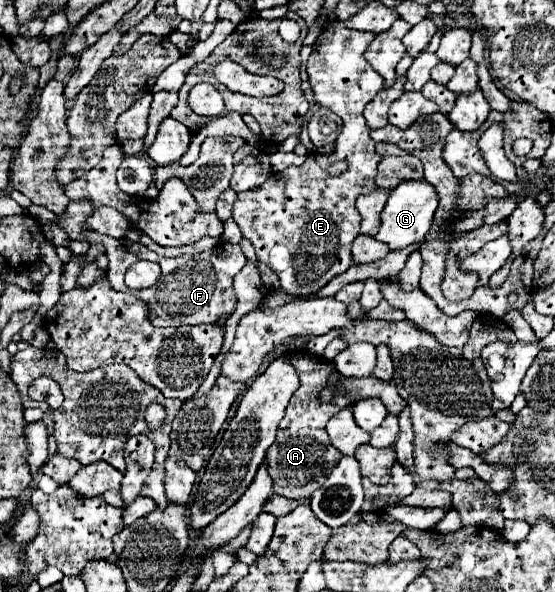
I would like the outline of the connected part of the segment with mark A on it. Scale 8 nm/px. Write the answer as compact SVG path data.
M304 351L304 353L296 355L296 359L292 357L292 363L296 365L296 371L300 375L300 387L288 403L288 409L286 409L286 415L280 423L276 441L268 449L266 457L268 457L270 477L274 479L276 495L282 495L288 499L306 499L316 489L322 487L330 469L334 469L334 465L340 459L340 451L330 445L330 439L326 433L326 423L334 413L338 413L342 407L350 405L352 399L350 397L336 397L330 403L318 401L316 395L326 385L326 379L330 377L330 373L334 369L332 365L328 365L328 361L324 357L318 357L318 355Z

